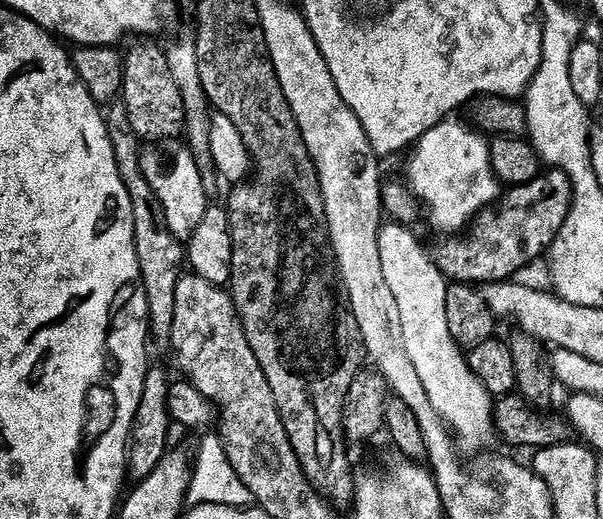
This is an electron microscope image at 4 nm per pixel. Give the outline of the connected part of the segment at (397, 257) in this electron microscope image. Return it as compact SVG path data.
M385 222L377 229L377 246L379 250L379 262L383 266L383 278L387 280L387 287L391 290L391 294L395 296L395 306L399 306L399 326L403 326L403 346L407 349L407 358L411 358L412 364L415 366L415 374L419 374L419 382L423 382L423 390L427 390L427 398L431 407L437 411L441 423L449 429L458 449L464 452L477 452L484 444L489 444L495 440L495 429L493 427L493 405L494 397L490 396L489 391L482 386L473 371L469 368L469 362L466 353L462 351L456 342L451 338L451 330L447 330L447 314L445 313L445 289L447 287L446 277L442 276L441 271L437 269L434 257L425 253L423 245L417 241L417 236L412 232L412 227L406 226L404 223Z

